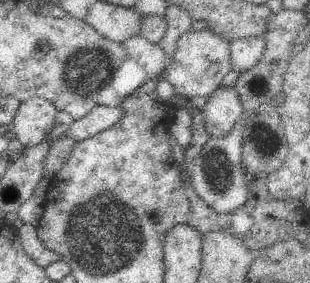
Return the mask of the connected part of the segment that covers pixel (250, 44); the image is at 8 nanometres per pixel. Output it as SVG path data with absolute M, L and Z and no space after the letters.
M246 37L231 43L231 70L239 75L253 69L263 57L266 41L264 37Z

